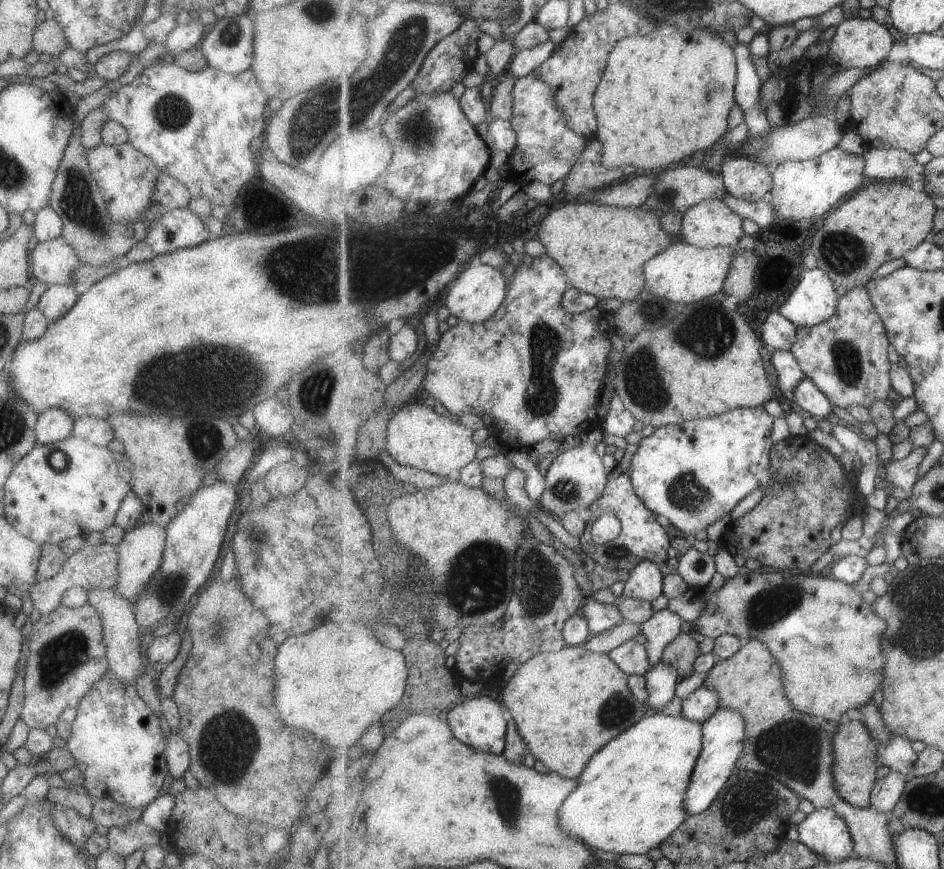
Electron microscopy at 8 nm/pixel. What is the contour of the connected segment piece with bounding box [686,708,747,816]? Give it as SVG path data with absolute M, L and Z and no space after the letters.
M719 708L707 722L703 723L702 755L699 756L695 766L694 775L691 776L690 791L687 792L686 798L687 814L690 816L705 812L717 798L717 794L723 790L727 780L735 774L739 759L746 750L746 726L746 717L731 708Z

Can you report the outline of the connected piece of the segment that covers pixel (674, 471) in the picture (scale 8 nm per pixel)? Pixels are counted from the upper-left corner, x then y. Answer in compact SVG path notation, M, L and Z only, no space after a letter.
M763 406L736 408L729 412L679 425L656 428L640 442L632 462L632 482L643 502L656 515L665 516L681 533L694 535L719 520L757 488L775 484L771 468L771 427L775 418Z

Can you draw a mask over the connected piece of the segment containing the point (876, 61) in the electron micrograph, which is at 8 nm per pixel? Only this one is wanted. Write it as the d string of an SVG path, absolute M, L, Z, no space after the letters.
M853 17L845 19L829 34L830 45L828 58L845 69L870 68L883 64L895 45L895 38L889 32L889 27L872 19Z

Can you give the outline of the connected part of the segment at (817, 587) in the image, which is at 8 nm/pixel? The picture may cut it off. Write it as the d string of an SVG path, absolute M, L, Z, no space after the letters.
M772 568L761 569L746 572L745 574L736 574L732 578L727 578L725 586L721 590L715 590L715 592L709 592L705 595L705 610L701 612L699 620L695 621L694 628L701 633L704 637L719 638L722 634L735 634L739 638L747 639L748 641L757 638L763 640L767 644L767 648L774 653L774 656L778 658L779 664L783 668L783 684L786 685L787 696L791 698L791 704L803 712L803 714L811 714L811 716L819 717L823 720L833 721L835 723L841 723L845 720L845 713L853 708L859 708L863 704L869 702L872 699L873 693L877 689L881 689L881 680L883 680L883 666L885 666L885 656L881 654L879 650L879 638L881 634L887 630L887 622L879 616L877 612L872 608L872 605L866 603L861 594L855 592L853 585L847 584L841 580L837 580L832 576L816 575L811 572L803 573L798 571L781 570L777 571Z

